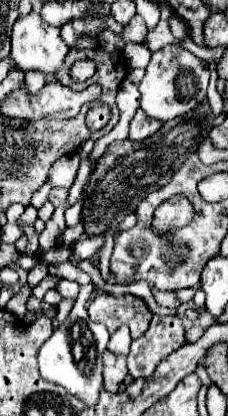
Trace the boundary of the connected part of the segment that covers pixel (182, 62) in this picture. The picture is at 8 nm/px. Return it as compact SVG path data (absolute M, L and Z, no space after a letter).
M165 45L163 49L155 51L145 71L147 71L145 77L139 83L141 109L153 119L169 121L181 117L187 111L191 111L199 101L203 101L207 95L209 85L207 65L179 45Z

